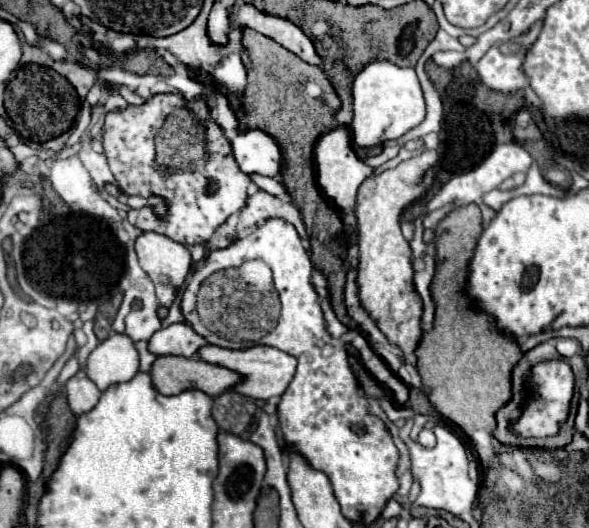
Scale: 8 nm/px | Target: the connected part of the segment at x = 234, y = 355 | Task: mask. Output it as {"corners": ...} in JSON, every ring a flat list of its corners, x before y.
{"corners":[[205,345,197,351,197,357,205,363,213,363,213,365,239,373,241,381,233,387,233,391,237,391,249,399,261,399,261,401,283,395,285,387,291,383,295,369,297,369,297,359,275,347,251,347,245,351,231,351,231,349,223,349,223,347,215,347,215,345]]}

